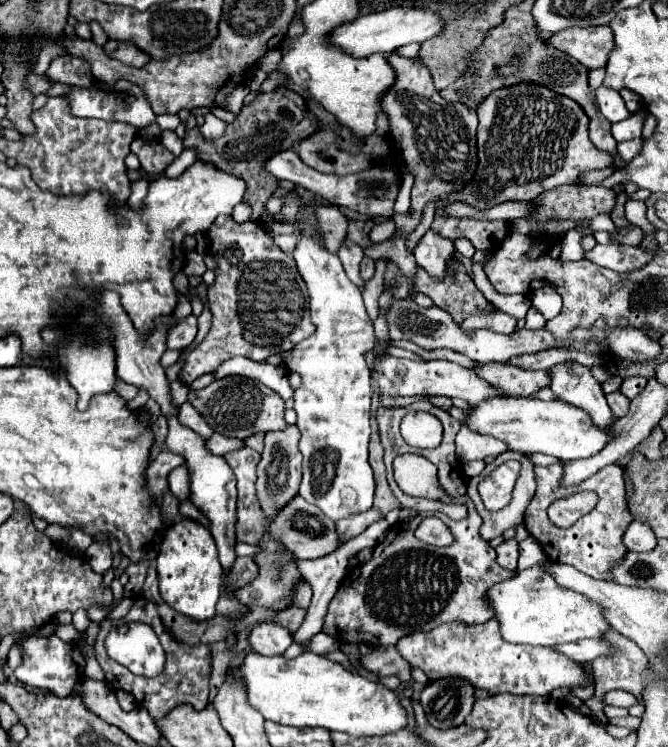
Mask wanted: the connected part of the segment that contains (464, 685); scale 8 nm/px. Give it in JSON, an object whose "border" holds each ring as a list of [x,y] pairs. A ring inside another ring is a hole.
{"border":[[[439,678],[429,682],[421,692],[421,706],[431,726],[441,730],[461,726],[473,710],[475,688],[463,678]]]}

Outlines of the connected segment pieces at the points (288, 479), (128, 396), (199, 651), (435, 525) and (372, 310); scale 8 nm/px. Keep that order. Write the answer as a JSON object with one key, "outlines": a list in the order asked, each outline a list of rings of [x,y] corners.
{"outlines":[[[[287,426],[281,432],[267,432],[265,434],[265,450],[261,452],[261,460],[257,464],[257,500],[265,514],[267,524],[275,520],[275,516],[297,496],[301,484],[301,458],[297,450],[299,442],[299,428]]],[[[117,380],[117,382],[115,382],[115,392],[117,392],[123,400],[133,400],[133,398],[137,396],[135,386],[133,386],[133,388],[131,388],[131,386],[127,386],[123,380]]],[[[143,596],[135,598],[135,606],[131,608],[131,612],[125,616],[125,622],[145,622],[143,618],[147,618],[147,624],[155,630],[155,634],[161,638],[163,650],[165,650],[165,668],[159,676],[155,678],[143,678],[143,676],[135,676],[131,674],[127,668],[123,666],[115,666],[115,684],[117,688],[121,686],[121,690],[127,690],[135,696],[137,704],[145,706],[149,710],[149,714],[155,720],[165,718],[173,708],[181,706],[181,704],[189,704],[193,706],[193,710],[203,710],[207,706],[207,696],[209,696],[209,676],[211,676],[211,648],[209,646],[195,646],[195,648],[187,648],[179,642],[175,642],[169,634],[167,628],[161,624],[161,618],[155,610],[155,604]]],[[[427,517],[419,528],[415,530],[415,536],[431,546],[451,546],[454,537],[449,528],[437,517]]],[[[377,260],[375,266],[377,266],[377,274],[365,284],[363,288],[363,300],[365,300],[365,308],[367,308],[367,314],[371,320],[375,320],[375,314],[377,314],[377,298],[379,298],[379,290],[383,290],[383,266],[387,264],[387,260]]]]}

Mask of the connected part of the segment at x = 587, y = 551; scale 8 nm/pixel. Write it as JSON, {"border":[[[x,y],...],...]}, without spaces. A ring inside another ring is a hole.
{"border":[[[561,462],[545,468],[535,468],[535,476],[537,476],[537,492],[525,510],[525,528],[529,530],[529,534],[543,546],[551,562],[571,564],[595,580],[611,580],[613,578],[611,568],[619,564],[627,554],[627,546],[623,544],[623,534],[633,520],[625,502],[625,480],[623,480],[621,466],[617,464],[605,466],[591,478],[583,480],[581,484],[567,486],[567,488],[561,486],[561,478],[563,478]],[[561,490],[593,490],[597,492],[599,502],[595,510],[579,518],[571,528],[557,528],[547,516],[547,506],[553,500],[561,498]]]}

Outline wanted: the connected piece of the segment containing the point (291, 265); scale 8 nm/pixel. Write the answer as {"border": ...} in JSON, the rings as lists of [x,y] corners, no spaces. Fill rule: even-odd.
{"border":[[[231,216],[215,218],[215,228],[209,228],[207,236],[211,238],[213,246],[211,252],[219,260],[219,268],[215,270],[217,280],[211,286],[213,290],[213,324],[205,340],[187,354],[185,368],[179,374],[183,384],[191,384],[201,374],[215,370],[219,364],[233,356],[245,356],[257,362],[267,360],[273,354],[289,350],[295,342],[301,342],[315,330],[311,320],[307,318],[307,290],[301,282],[301,274],[297,272],[295,260],[291,254],[285,254],[273,238],[269,238],[259,222],[243,222],[237,224]]]}

